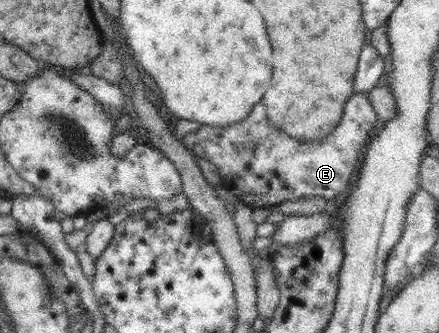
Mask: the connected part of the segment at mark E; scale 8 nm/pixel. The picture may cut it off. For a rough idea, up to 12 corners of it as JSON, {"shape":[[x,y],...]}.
{"shape":[[353,93],[299,142],[258,103],[180,137],[252,208],[346,189],[378,116]]}

